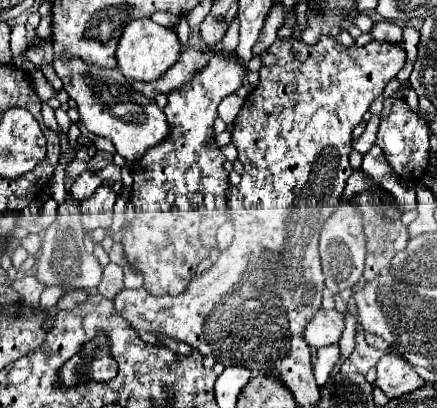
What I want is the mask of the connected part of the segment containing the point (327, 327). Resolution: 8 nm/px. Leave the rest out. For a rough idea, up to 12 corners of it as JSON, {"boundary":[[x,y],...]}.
{"boundary":[[318,310],[304,330],[310,348],[338,344],[344,314]]}

